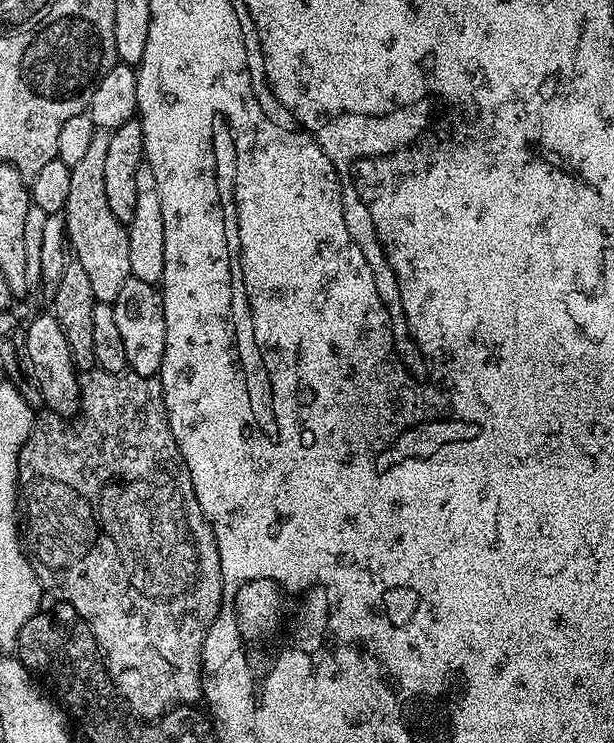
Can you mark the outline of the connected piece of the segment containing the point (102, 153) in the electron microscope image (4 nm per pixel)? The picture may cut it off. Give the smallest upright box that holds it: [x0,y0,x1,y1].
[62,130,132,305]

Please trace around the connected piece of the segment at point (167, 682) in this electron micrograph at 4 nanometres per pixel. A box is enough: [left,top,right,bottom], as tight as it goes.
[16,367,224,722]

